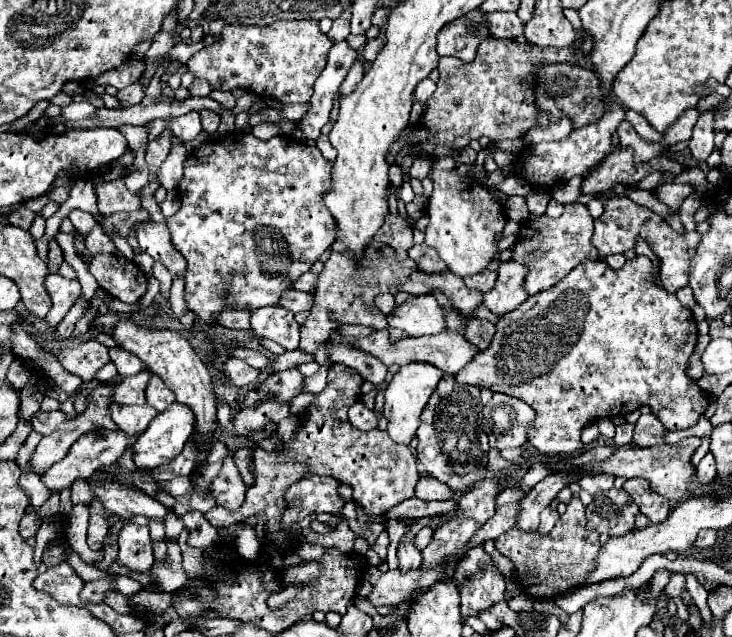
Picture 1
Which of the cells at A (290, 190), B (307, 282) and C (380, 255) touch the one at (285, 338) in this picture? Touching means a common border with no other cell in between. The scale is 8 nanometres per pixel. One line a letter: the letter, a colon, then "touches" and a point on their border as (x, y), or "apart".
A: touches (263, 307)
B: apart
C: touches (300, 337)

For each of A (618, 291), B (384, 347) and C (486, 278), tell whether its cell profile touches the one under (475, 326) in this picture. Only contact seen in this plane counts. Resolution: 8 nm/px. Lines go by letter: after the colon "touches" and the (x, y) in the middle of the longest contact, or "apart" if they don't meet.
A: touches (491, 339)
B: touches (469, 341)
C: apart

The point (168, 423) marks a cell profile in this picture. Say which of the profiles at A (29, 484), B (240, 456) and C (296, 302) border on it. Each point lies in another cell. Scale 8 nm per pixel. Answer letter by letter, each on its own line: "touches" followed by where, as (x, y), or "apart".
A: apart
B: apart
C: apart

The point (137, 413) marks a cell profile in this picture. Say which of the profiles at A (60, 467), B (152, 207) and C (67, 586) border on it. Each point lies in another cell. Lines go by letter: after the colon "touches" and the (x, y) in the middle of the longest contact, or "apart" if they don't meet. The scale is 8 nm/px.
A: touches (127, 433)
B: apart
C: apart

